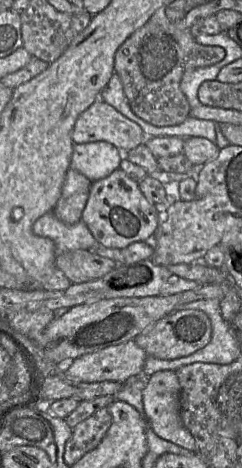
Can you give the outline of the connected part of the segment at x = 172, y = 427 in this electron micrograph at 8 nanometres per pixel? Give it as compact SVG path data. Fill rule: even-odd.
M172 370L156 372L145 379L143 390L144 417L153 432L160 438L197 452L197 446L191 433L184 427L180 417L180 385L176 373Z

